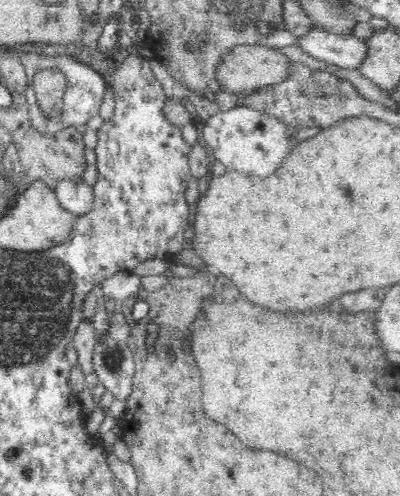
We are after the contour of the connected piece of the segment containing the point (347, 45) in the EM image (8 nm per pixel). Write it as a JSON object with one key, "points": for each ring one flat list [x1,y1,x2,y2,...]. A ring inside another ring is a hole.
{"points":[[312,23,309,30,299,34,299,43,309,56,330,62,341,68,357,68,365,58,366,42,355,35,330,34]]}

